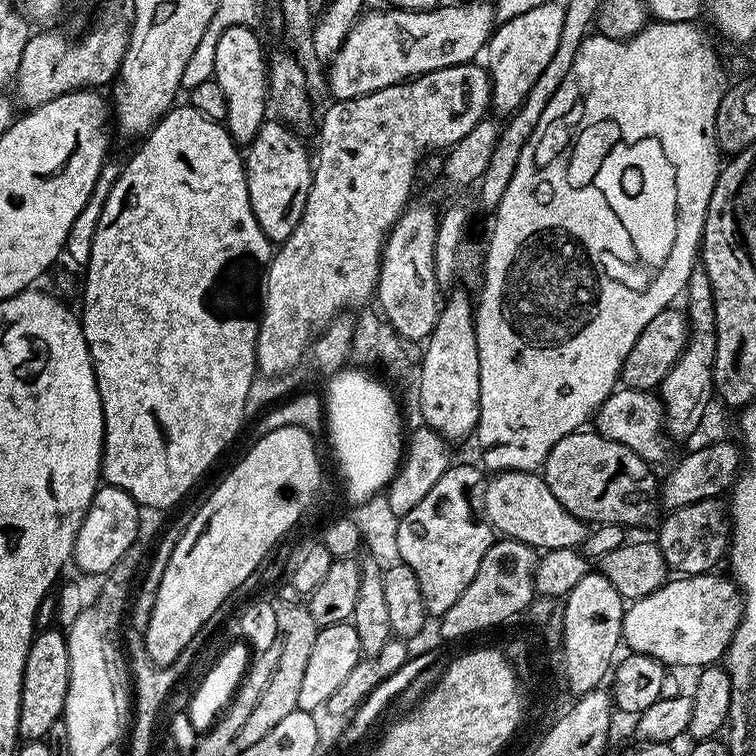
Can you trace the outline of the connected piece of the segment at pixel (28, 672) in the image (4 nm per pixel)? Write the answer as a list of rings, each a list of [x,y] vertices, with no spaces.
[[[56,626],[37,631],[32,645],[26,654],[22,698],[20,699],[20,717],[18,726],[20,736],[25,741],[44,740],[52,727],[61,723],[66,702],[66,690],[70,682],[70,654],[68,638]]]

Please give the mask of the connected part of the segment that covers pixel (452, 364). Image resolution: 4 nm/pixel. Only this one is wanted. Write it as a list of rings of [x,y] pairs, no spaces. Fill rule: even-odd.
[[[452,292],[440,305],[434,330],[424,348],[424,361],[418,364],[421,388],[418,406],[420,420],[448,442],[473,435],[480,417],[480,359],[476,337],[474,300],[464,292]]]

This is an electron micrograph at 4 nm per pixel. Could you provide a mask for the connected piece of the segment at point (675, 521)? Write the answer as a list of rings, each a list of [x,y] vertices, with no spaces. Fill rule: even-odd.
[[[723,499],[703,500],[690,506],[673,508],[658,524],[658,545],[666,564],[680,576],[702,576],[713,571],[716,563],[728,555],[732,539],[732,522]]]

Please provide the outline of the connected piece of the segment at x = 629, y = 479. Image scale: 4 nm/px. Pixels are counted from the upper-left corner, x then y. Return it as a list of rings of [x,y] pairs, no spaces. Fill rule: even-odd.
[[[577,430],[570,435],[564,435],[548,452],[542,465],[542,475],[551,493],[568,513],[574,514],[585,524],[618,524],[627,528],[646,524],[653,527],[658,516],[653,513],[652,500],[654,504],[660,482],[652,474],[649,461],[642,459],[624,443],[607,439],[595,430],[584,431]]]

